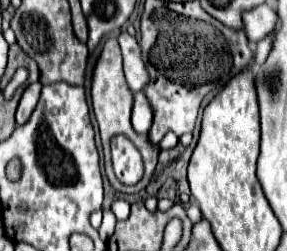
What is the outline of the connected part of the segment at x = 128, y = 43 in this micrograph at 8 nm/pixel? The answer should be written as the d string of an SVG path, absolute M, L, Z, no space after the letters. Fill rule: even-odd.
M121 31L121 35L117 37L121 53L123 53L123 67L125 67L125 77L127 77L127 85L133 93L141 91L147 81L149 75L145 71L145 65L141 61L141 47L135 41L135 37L131 37L127 31Z

